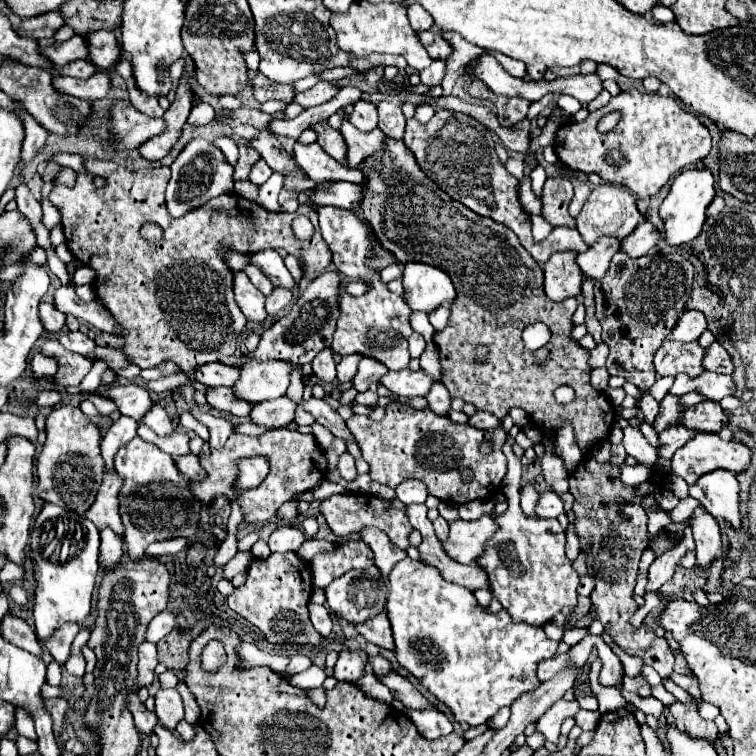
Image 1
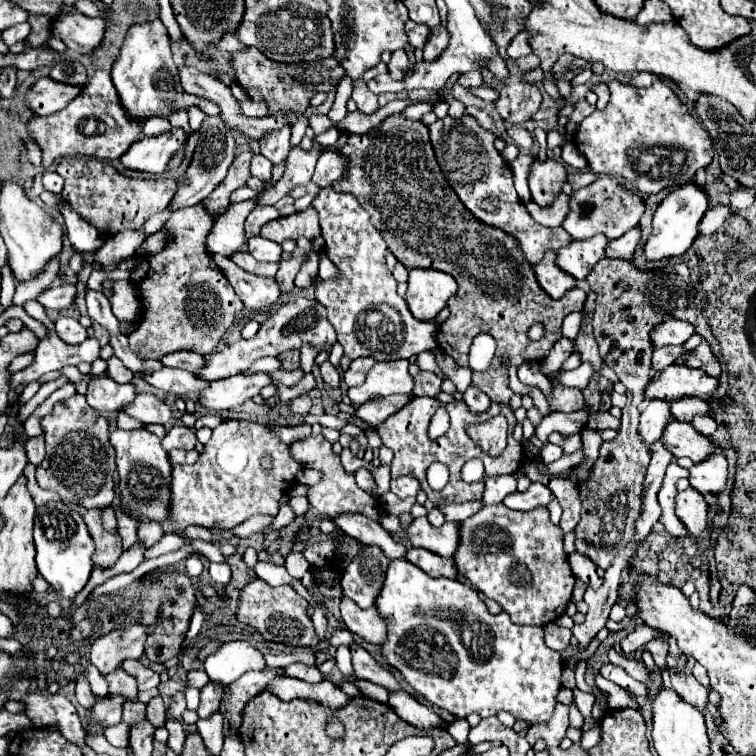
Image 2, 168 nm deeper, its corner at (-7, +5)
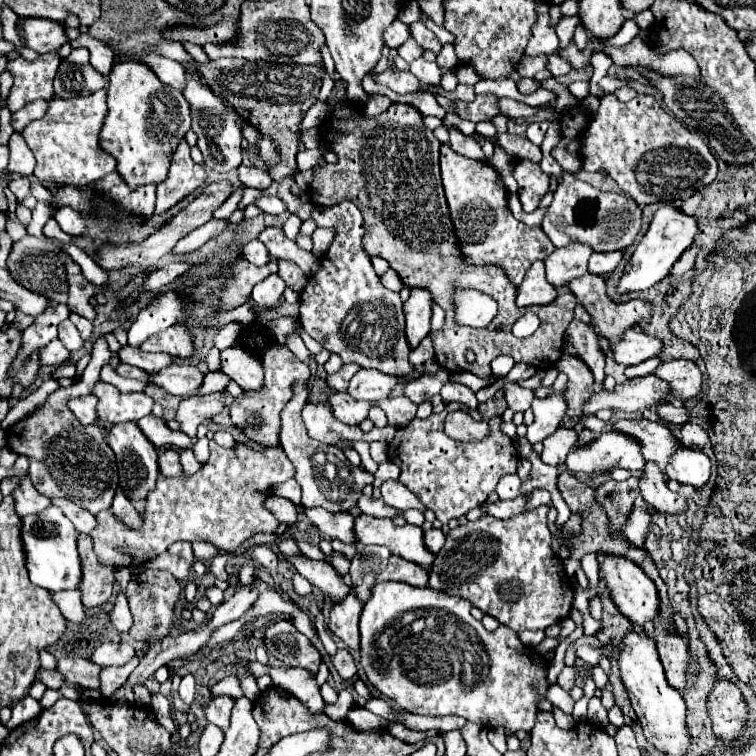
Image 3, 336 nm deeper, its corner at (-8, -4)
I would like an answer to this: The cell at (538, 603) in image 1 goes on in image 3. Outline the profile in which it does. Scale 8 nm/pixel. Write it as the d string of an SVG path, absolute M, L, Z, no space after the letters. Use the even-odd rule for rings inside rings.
M540 505L538 509L532 509L528 513L522 513L520 517L512 517L506 521L484 515L474 523L458 525L448 531L446 543L436 557L436 565L430 567L428 587L472 601L472 605L476 605L480 611L496 617L502 625L508 625L516 633L526 629L546 629L568 617L574 597L574 585L566 581L562 561L550 549L550 541L552 533L548 529L548 505Z

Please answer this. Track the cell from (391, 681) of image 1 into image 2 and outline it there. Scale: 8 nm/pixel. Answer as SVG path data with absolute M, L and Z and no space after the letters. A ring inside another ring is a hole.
M351 644L349 650L351 650L351 664L353 664L357 678L369 680L373 684L379 684L379 686L385 686L385 688L391 688L391 690L401 690L401 686L391 676L391 672L385 666L377 664L375 658L365 648Z

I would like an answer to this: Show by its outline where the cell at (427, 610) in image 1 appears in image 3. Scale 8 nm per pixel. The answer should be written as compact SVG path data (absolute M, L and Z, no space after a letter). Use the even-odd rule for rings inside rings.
M400 581L376 583L372 599L364 605L360 617L360 635L360 663L368 681L408 713L434 717L460 715L476 725L504 727L510 733L534 729L540 711L538 703L546 699L550 689L548 663L538 665L536 653L506 625L500 625L496 631L486 631L484 625L472 617L470 601Z

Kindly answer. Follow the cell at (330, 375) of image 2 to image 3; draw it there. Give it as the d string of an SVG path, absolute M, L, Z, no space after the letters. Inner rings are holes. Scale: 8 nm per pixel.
M332 393L328 397L328 403L332 405L334 417L348 425L358 425L362 419L368 417L368 409L376 405L368 401L354 401L348 393Z

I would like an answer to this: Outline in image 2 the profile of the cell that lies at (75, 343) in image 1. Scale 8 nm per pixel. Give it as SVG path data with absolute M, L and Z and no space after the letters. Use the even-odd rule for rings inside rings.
M59 316L55 320L55 330L57 330L57 336L67 344L79 344L87 338L87 330L79 324L77 318L71 318L71 316Z

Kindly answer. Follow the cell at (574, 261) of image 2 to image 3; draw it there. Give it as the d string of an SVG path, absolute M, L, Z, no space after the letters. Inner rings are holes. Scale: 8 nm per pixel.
M572 243L556 249L550 257L546 257L546 279L554 287L566 287L572 279L588 273L588 259L592 255L592 247L582 243Z

